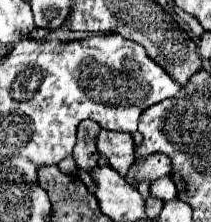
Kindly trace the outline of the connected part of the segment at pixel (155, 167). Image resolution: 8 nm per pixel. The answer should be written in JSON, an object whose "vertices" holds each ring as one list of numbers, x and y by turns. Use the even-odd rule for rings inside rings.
{"vertices":[[152,153,148,157,136,159,132,163,132,169,126,175,126,181,134,183,138,191,144,195,144,200,148,198,149,187,152,181,162,179,172,175,172,161,164,153]]}

